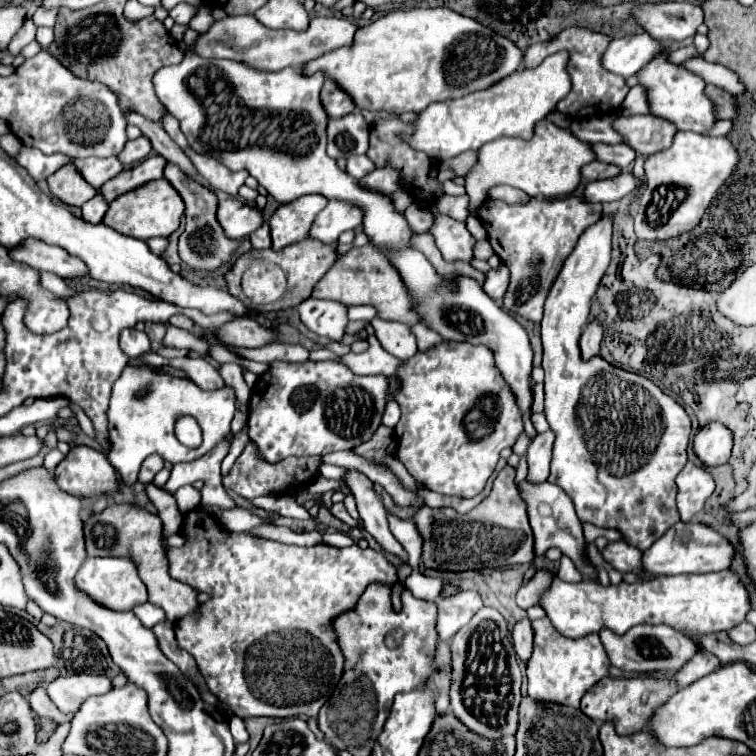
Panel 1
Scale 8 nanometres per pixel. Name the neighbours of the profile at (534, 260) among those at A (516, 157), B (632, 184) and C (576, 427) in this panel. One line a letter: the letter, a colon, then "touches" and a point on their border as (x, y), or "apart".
A: touches (550, 198)
B: touches (591, 201)
C: touches (563, 264)

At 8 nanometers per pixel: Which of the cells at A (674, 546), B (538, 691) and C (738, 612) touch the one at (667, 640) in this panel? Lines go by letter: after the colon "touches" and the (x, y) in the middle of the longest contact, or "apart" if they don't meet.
A: apart
B: touches (604, 649)
C: touches (647, 623)

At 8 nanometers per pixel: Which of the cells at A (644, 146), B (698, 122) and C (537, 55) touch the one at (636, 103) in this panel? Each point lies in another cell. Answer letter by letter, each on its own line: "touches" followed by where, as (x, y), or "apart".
A: touches (634, 114)
B: touches (646, 94)
C: touches (624, 99)

